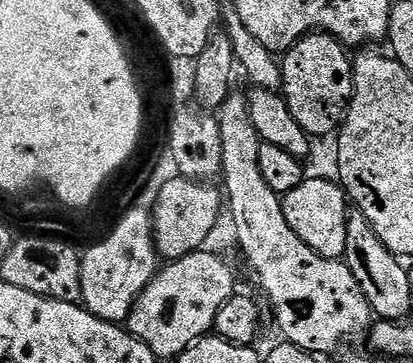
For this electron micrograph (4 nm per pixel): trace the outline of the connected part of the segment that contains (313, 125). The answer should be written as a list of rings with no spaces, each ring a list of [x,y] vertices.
[[[311,33],[298,40],[289,51],[281,56],[282,86],[280,94],[286,99],[288,109],[292,111],[296,121],[310,137],[316,135],[333,136],[346,120],[346,112],[354,96],[354,64],[344,44],[325,33]]]

